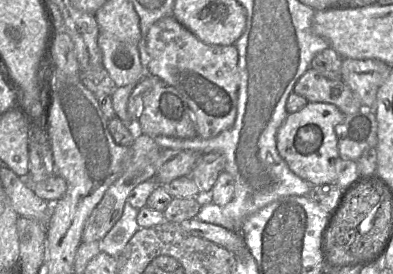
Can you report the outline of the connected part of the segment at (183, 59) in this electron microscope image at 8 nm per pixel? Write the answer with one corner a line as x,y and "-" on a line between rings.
175,17
155,22
144,40
150,57
147,73
176,88
184,96
201,138
214,138
234,125
240,84
238,50
234,45
206,44

